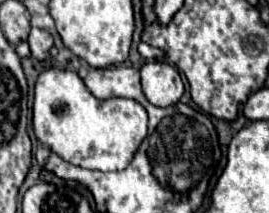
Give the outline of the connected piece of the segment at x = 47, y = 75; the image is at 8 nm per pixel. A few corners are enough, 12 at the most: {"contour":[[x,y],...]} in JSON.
{"contour":[[72,70],[36,80],[36,138],[74,166],[124,170],[148,132],[128,98]]}

